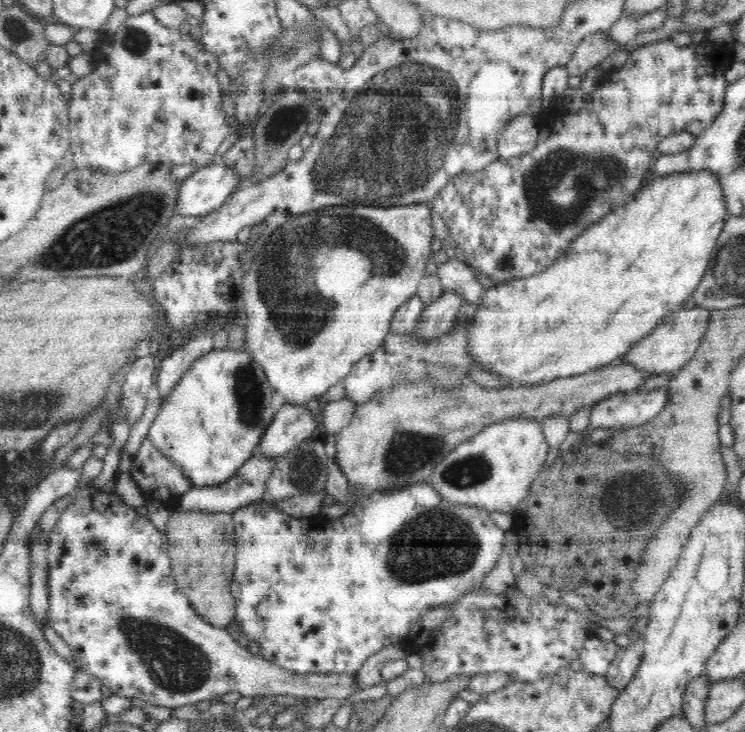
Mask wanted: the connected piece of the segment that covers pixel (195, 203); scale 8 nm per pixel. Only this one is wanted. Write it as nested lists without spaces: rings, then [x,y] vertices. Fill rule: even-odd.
[[[219,159],[211,165],[198,167],[190,176],[182,180],[182,184],[178,190],[178,206],[174,210],[174,214],[183,216],[206,216],[214,212],[225,200],[240,186],[242,182],[236,169],[224,165]]]

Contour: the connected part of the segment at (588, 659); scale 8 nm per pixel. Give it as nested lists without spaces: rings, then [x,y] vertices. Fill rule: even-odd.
[[[591,634],[583,642],[576,664],[590,674],[605,676],[617,649],[614,641],[604,641],[596,634]]]

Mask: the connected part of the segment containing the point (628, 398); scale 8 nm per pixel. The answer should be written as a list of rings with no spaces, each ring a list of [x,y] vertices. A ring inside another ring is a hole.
[[[666,387],[616,393],[592,406],[588,428],[619,429],[638,426],[662,412],[667,402]]]

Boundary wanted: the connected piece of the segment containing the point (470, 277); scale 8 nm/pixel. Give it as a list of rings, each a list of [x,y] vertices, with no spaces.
[[[456,256],[447,259],[437,266],[437,277],[442,281],[445,290],[456,291],[462,301],[478,303],[485,289],[476,279],[468,264],[456,259]]]

